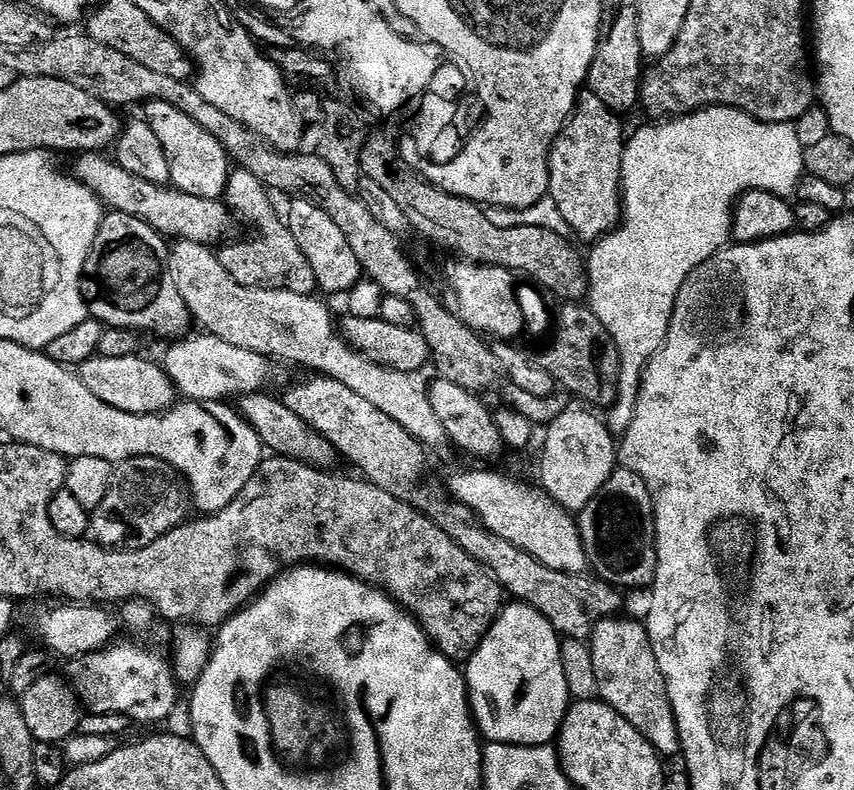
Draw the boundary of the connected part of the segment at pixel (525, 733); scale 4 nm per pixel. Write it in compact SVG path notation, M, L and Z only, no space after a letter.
M508 602L484 635L480 648L466 661L468 703L479 735L494 744L521 744L539 748L553 743L560 735L560 727L570 707L566 674L562 670L562 640L550 622L529 604Z

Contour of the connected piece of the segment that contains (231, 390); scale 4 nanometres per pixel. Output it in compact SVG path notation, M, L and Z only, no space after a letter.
M189 335L169 343L168 353L162 359L164 373L185 401L224 402L229 399L227 396L236 398L241 394L263 392L269 387L267 384L277 368L269 357L254 354L254 350L230 346L230 342L222 342L222 338L217 336L199 335Z

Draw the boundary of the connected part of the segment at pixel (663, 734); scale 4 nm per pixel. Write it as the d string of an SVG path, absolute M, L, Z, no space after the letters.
M614 615L598 622L590 637L599 699L618 710L618 714L622 714L661 757L677 755L680 752L678 722L670 706L662 670L658 670L658 658L654 658L648 629L641 621L639 624L636 620L620 619L619 615Z

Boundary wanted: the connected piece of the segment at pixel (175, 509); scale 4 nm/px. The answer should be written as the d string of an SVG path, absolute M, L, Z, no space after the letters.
M139 456L121 460L112 469L110 490L90 512L90 536L102 548L135 550L150 546L162 534L181 523L180 507L186 504L186 488L179 472L162 458Z

